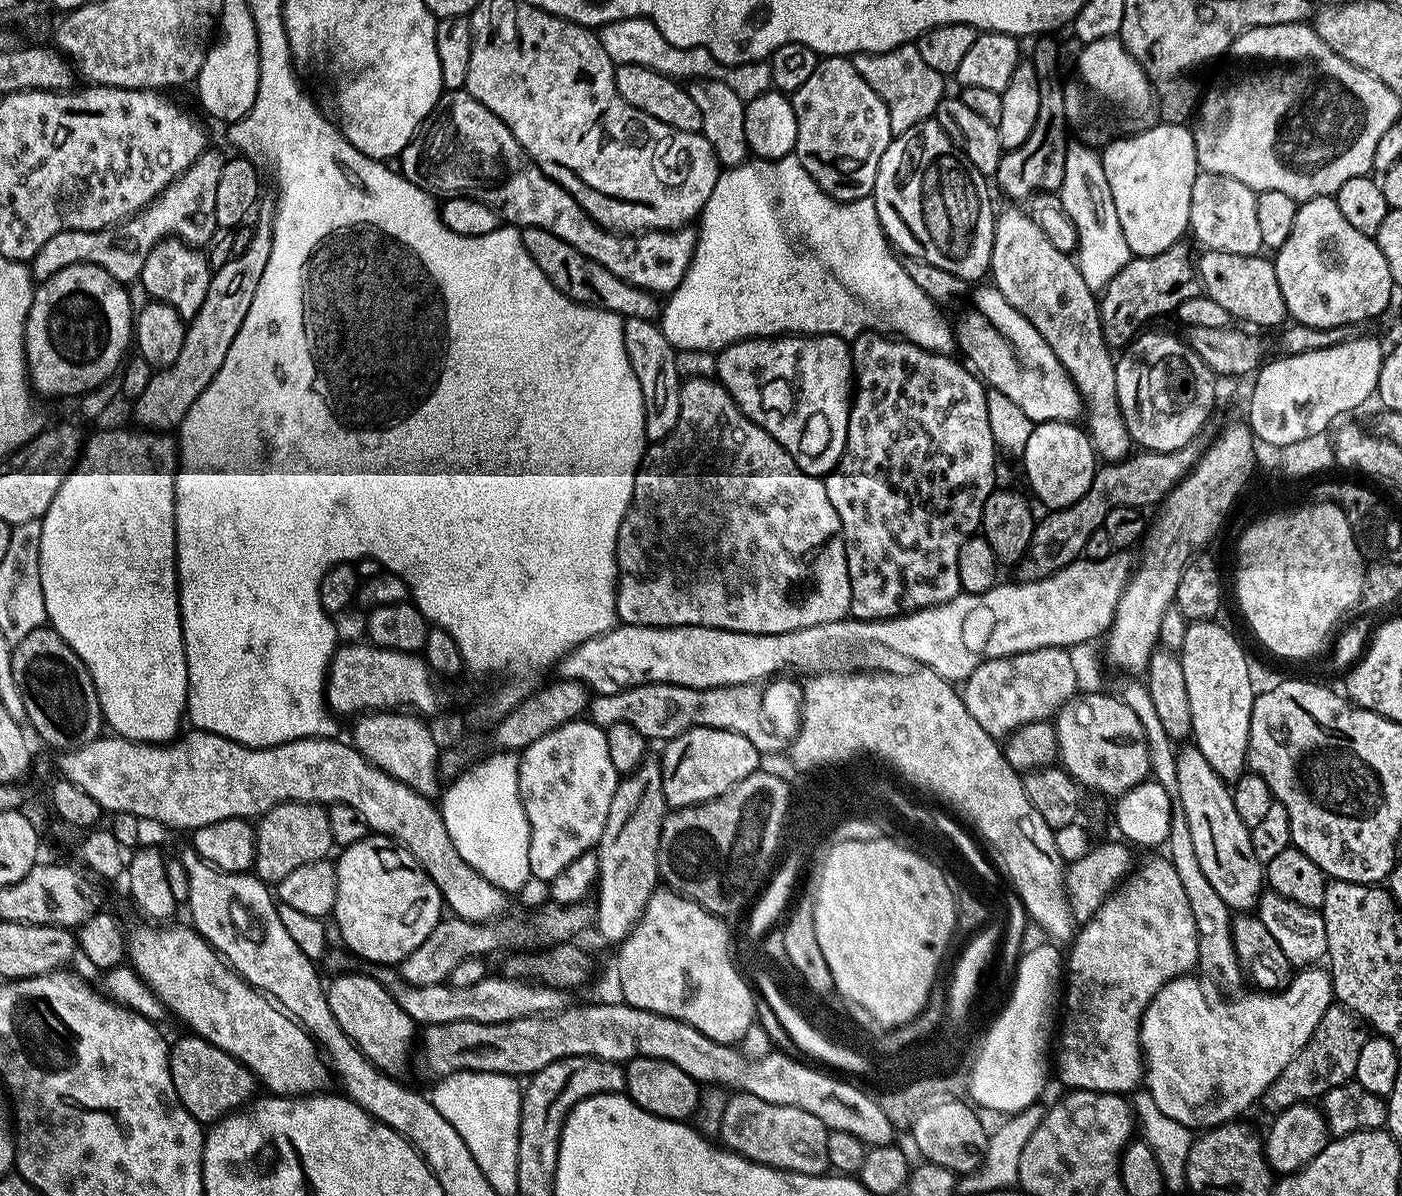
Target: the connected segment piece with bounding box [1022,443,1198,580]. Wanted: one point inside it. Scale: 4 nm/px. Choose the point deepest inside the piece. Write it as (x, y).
(1059, 540)

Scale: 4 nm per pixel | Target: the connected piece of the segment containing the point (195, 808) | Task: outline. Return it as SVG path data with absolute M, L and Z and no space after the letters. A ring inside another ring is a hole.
M186 732L167 744L141 744L115 734L101 735L80 748L61 751L59 775L74 782L74 786L82 786L82 790L86 790L86 794L90 794L90 798L94 798L94 802L98 802L98 806L105 813L125 812L140 817L144 822L157 820L168 828L188 828L187 830L195 830L223 820L259 818L272 808L289 802L354 806L354 810L358 810L358 814L366 818L373 833L389 836L391 840L410 850L410 854L414 854L434 886L438 886L447 911L455 919L486 924L500 919L509 911L509 893L494 886L494 882L482 878L482 874L478 874L478 870L474 870L474 866L470 866L470 862L466 862L466 858L462 858L458 850L454 850L454 842L450 842L450 834L446 834L446 822L439 807L429 797L418 794L401 780L395 780L390 774L374 766L351 743L343 744L340 738L320 740L315 736L286 742L273 748L248 748L245 744L213 732Z

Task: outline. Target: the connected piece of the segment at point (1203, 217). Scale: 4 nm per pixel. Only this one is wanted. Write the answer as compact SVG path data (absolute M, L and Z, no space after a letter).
M1197 171L1194 178L1194 186L1190 190L1190 218L1188 219L1188 227L1191 235L1196 235L1196 240L1209 252L1225 252L1226 254L1246 254L1247 256L1255 256L1264 248L1262 242L1262 233L1258 227L1258 206L1256 205L1256 193L1252 191L1250 186L1242 186L1242 182L1234 182L1234 178L1226 178L1226 174L1210 174L1209 172Z

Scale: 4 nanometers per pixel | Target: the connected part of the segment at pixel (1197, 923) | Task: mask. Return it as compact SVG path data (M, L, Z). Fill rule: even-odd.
M1180 810L1172 813L1172 825L1166 845L1166 856L1167 859L1172 861L1174 870L1178 870L1178 879L1181 880L1182 886L1186 886L1186 899L1190 902L1190 911L1194 914L1194 926L1198 934L1199 971L1209 981L1212 979L1216 983L1213 985L1219 986L1221 989L1239 989L1241 987L1239 984L1240 976L1242 980L1242 969L1232 937L1233 913L1229 911L1227 904L1222 902L1222 898L1218 896L1217 891L1210 886L1209 879L1202 874L1202 869L1198 866L1197 855L1194 852L1190 827L1187 826L1187 818L1183 816Z

